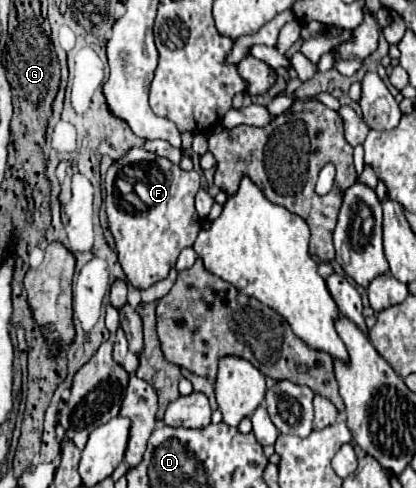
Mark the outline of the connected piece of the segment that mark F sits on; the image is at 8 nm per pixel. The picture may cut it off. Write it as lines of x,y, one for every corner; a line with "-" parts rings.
131,148
107,170
105,208
109,230
115,238
119,264
137,290
145,290
167,278
179,252
193,246
201,230
201,218
193,204
201,186
199,182
201,178
195,170
185,172
177,164
147,152
145,148

